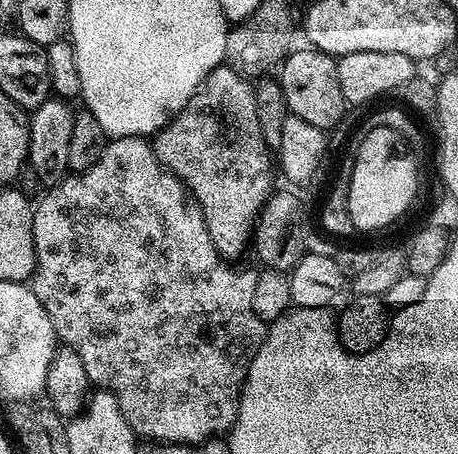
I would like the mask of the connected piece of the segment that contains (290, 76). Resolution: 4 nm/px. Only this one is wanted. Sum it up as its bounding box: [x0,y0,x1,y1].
[277,46,349,130]

